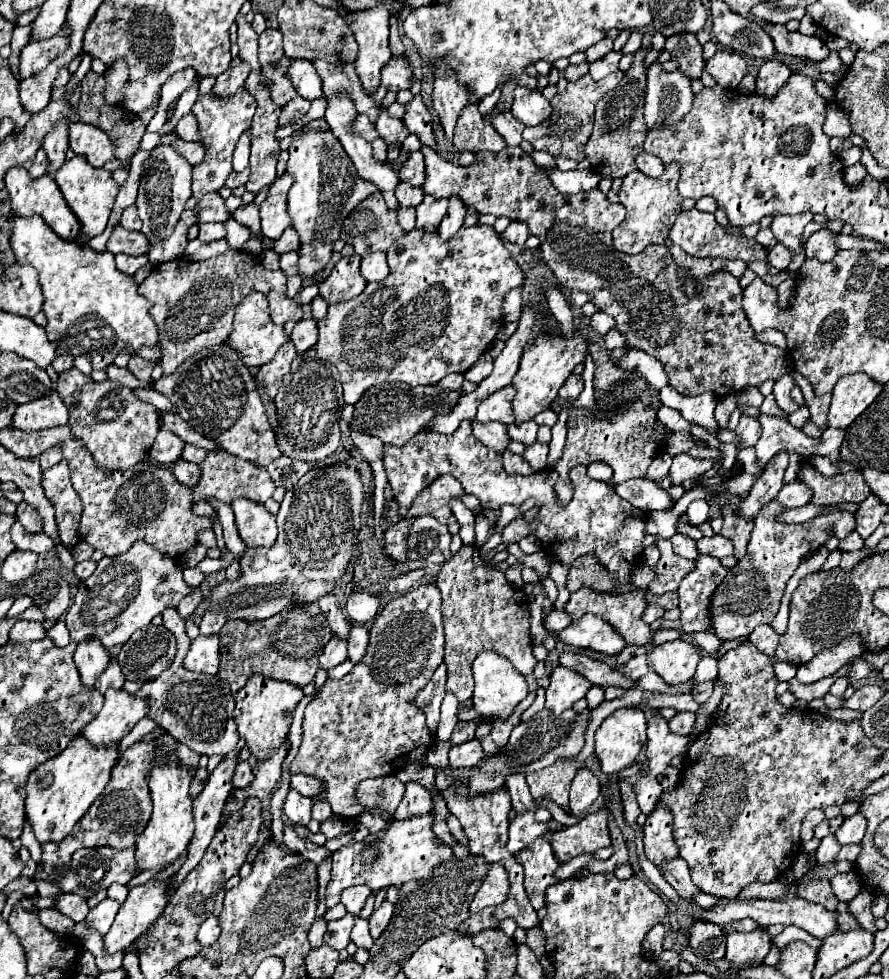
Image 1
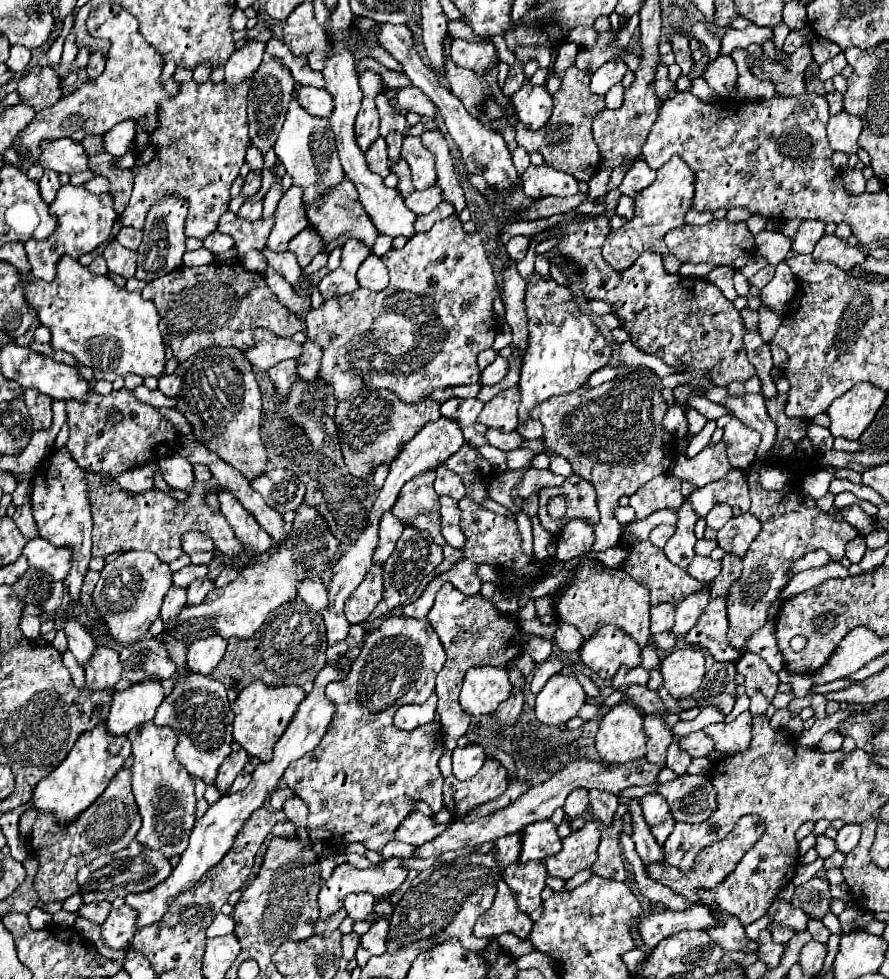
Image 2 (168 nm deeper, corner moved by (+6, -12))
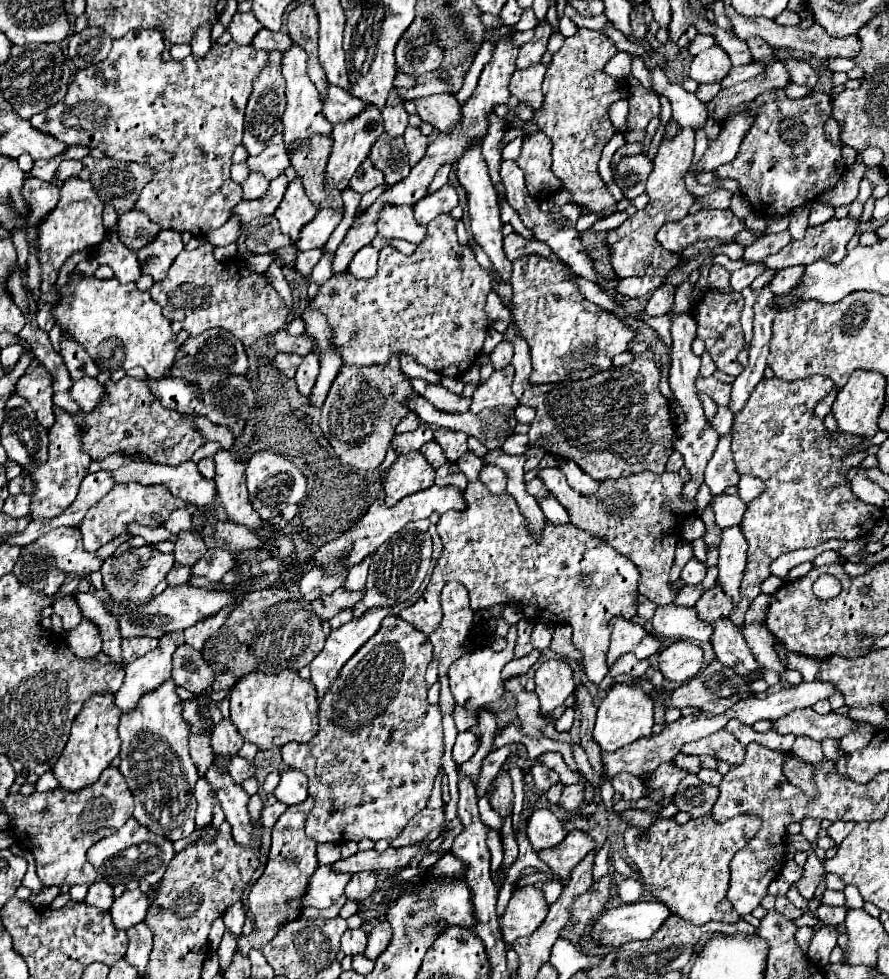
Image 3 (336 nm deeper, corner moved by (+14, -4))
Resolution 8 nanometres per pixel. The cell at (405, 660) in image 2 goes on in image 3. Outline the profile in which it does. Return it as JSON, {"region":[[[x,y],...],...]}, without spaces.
{"region":[[[387,616],[381,624],[381,628],[375,632],[373,638],[369,638],[351,658],[349,664],[345,664],[345,668],[341,668],[337,680],[331,684],[331,688],[327,690],[327,694],[323,696],[323,704],[319,706],[319,730],[317,736],[313,736],[313,740],[305,742],[305,744],[297,744],[297,742],[289,742],[281,748],[283,754],[283,762],[289,768],[299,768],[299,772],[303,772],[307,776],[307,784],[309,784],[309,798],[315,802],[311,814],[307,816],[305,822],[305,832],[309,838],[317,840],[317,842],[359,842],[361,838],[369,838],[373,842],[377,840],[387,840],[391,842],[401,828],[419,812],[425,808],[427,798],[433,790],[435,778],[439,774],[441,768],[441,754],[443,754],[443,728],[441,728],[441,712],[439,706],[431,706],[427,702],[427,684],[425,684],[425,668],[433,658],[433,644],[427,640],[427,636],[423,632],[417,632],[417,628],[413,628],[411,624],[405,624],[405,620],[401,620],[399,616]]]}

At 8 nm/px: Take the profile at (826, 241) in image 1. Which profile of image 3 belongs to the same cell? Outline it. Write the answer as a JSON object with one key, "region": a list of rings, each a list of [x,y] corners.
{"region":[[[831,218],[829,222],[807,228],[807,234],[803,240],[790,242],[777,254],[767,256],[763,264],[770,269],[780,270],[789,266],[807,266],[813,260],[829,260],[829,262],[841,262],[847,254],[847,244],[853,238],[857,230],[859,220],[851,218]]]}

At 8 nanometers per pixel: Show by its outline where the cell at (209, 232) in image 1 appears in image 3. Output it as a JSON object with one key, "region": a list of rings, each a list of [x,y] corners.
{"region":[[[229,218],[227,224],[223,224],[221,228],[209,232],[209,236],[205,236],[213,246],[227,246],[231,242],[237,242],[239,238],[239,220],[237,218]]]}

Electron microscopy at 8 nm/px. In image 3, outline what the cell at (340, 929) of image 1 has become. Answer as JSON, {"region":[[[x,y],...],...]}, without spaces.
{"region":[[[357,928],[357,930],[345,930],[341,936],[341,950],[345,954],[361,954],[367,946],[367,934]]]}

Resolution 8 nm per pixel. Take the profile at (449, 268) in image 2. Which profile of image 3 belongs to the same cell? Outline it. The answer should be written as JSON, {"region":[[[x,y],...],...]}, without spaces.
{"region":[[[441,214],[441,216],[435,216],[429,226],[427,226],[427,234],[425,234],[425,240],[421,244],[417,244],[417,250],[411,254],[411,256],[405,256],[401,254],[399,250],[391,248],[391,246],[385,246],[379,250],[379,270],[375,274],[375,278],[371,280],[357,280],[353,278],[349,272],[345,274],[339,274],[339,276],[331,276],[317,292],[315,298],[309,300],[309,308],[321,312],[325,318],[327,318],[327,324],[333,332],[333,348],[337,348],[337,354],[341,356],[343,360],[343,366],[345,364],[353,364],[353,366],[371,366],[371,364],[377,364],[377,366],[385,366],[389,364],[391,360],[391,354],[397,354],[397,356],[411,356],[413,360],[417,360],[421,366],[441,374],[441,376],[453,376],[453,378],[461,378],[475,362],[475,358],[479,356],[481,348],[483,348],[483,338],[485,338],[485,332],[489,328],[489,320],[483,312],[483,306],[485,306],[485,298],[487,294],[491,292],[491,276],[485,268],[481,268],[475,260],[475,254],[473,250],[467,246],[467,244],[459,244],[457,240],[457,234],[455,234],[455,220],[451,218],[451,214]]]}

